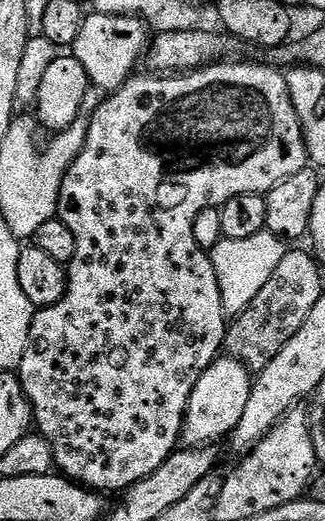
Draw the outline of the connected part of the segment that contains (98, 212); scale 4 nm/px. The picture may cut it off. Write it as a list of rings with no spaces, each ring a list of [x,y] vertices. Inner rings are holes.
[[[219,61],[208,67],[198,67],[195,71],[165,77],[138,73],[127,79],[126,84],[118,90],[109,92],[96,109],[86,134],[84,149],[76,161],[72,161],[58,194],[57,218],[62,219],[76,236],[76,257],[68,265],[64,297],[60,297],[56,305],[35,310],[28,345],[16,374],[31,405],[32,423],[37,434],[46,438],[48,445],[52,445],[55,468],[66,478],[98,493],[125,492],[133,483],[156,473],[160,465],[164,465],[179,450],[192,389],[196,389],[196,381],[200,381],[200,377],[219,358],[226,342],[228,316],[220,297],[216,269],[194,232],[200,213],[209,207],[221,209],[232,197],[244,193],[265,195],[280,185],[280,181],[292,177],[292,173],[300,173],[308,167],[304,133],[288,93],[285,74],[266,61],[234,62],[238,61]]]

